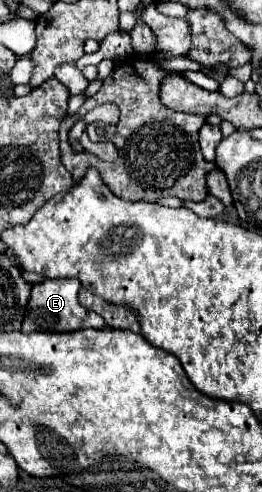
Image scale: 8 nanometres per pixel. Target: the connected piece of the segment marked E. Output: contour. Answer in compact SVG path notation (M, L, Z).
M56 278L56 280L44 280L40 284L34 284L32 298L28 302L28 312L22 322L22 332L74 332L82 328L104 328L106 322L102 316L98 316L92 310L86 310L78 302L78 290L80 280L76 278Z

